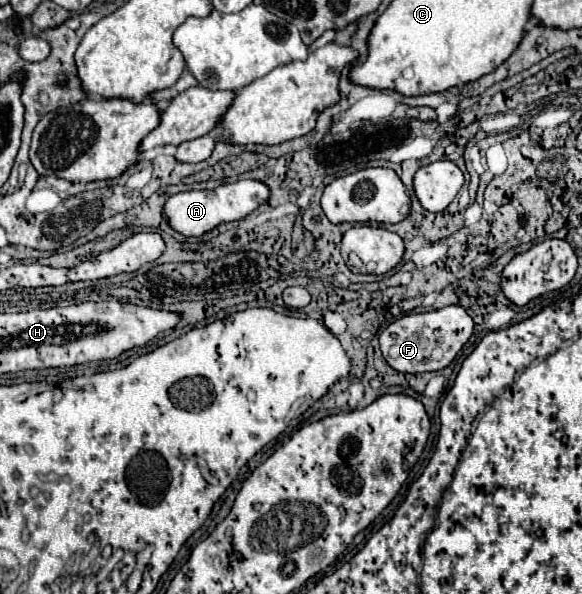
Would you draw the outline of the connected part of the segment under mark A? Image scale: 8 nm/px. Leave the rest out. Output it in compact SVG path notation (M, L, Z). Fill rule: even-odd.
M242 179L236 183L226 183L210 191L184 191L172 195L166 201L166 219L170 219L170 225L178 233L186 237L200 237L220 223L244 219L248 213L258 209L268 197L270 187L258 179Z

